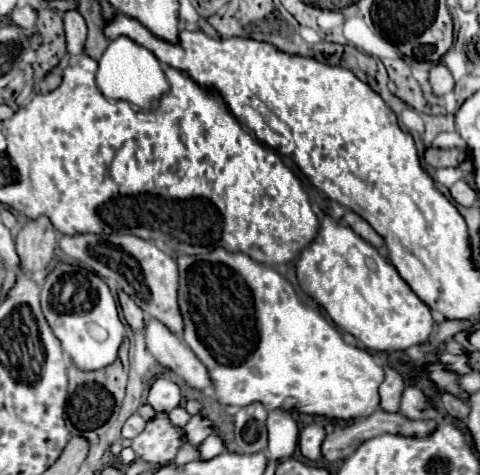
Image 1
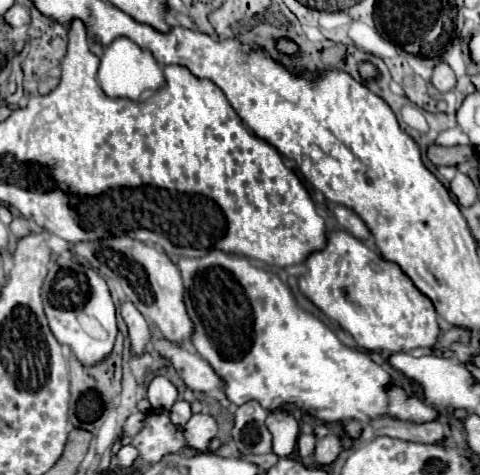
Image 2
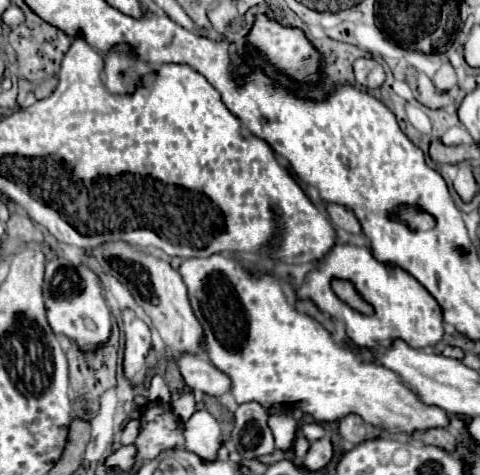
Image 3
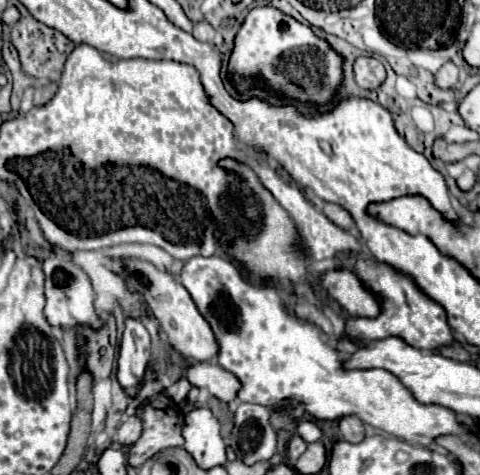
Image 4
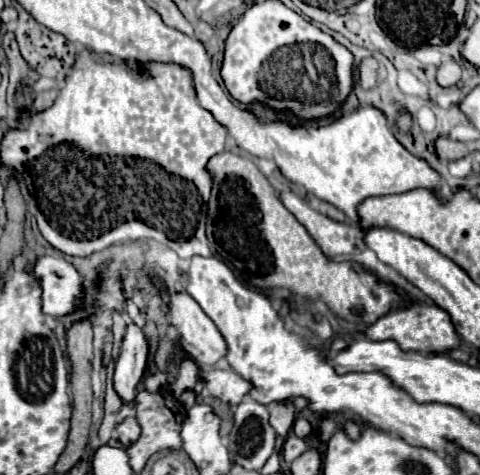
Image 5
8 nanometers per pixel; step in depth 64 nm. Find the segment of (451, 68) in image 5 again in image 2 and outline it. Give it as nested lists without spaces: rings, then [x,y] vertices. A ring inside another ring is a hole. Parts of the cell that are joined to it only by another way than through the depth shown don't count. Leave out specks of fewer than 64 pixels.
[[[442,62],[442,64],[438,64],[434,68],[434,74],[432,74],[432,80],[430,82],[434,84],[434,88],[438,92],[450,92],[456,86],[456,76],[454,76],[452,68]]]

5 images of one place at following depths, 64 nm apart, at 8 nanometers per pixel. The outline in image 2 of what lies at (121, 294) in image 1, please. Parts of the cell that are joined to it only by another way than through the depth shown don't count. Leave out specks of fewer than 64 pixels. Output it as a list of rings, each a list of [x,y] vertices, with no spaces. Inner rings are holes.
[[[124,300],[120,304],[120,314],[122,314],[122,318],[124,318],[126,326],[128,326],[130,340],[132,340],[132,350],[136,354],[142,354],[144,346],[150,340],[150,328],[148,328],[146,318],[140,314],[140,310],[130,300]]]

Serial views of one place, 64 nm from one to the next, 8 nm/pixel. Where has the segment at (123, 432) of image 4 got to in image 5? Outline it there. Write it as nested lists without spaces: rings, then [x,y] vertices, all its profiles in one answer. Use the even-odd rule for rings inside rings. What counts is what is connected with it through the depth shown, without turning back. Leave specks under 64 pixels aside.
[[[126,418],[120,426],[118,426],[118,440],[124,444],[124,446],[130,446],[138,440],[140,436],[140,424],[136,418]]]

